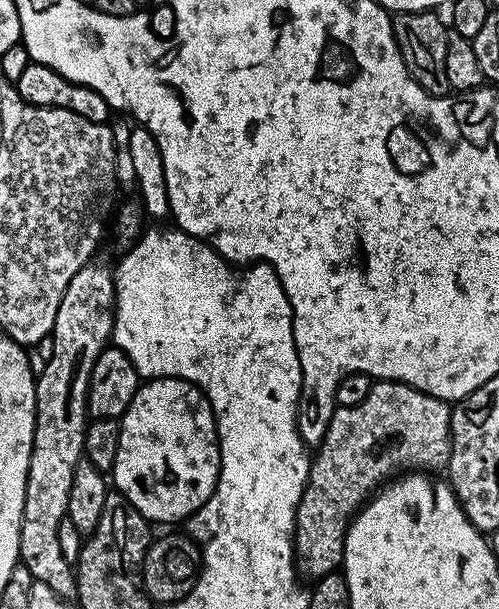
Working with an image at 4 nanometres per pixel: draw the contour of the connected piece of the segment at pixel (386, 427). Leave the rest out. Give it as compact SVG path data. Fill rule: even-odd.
M382 379L374 382L367 397L363 397L359 405L337 407L320 447L316 448L312 456L309 479L305 482L305 492L299 501L297 531L293 535L298 572L306 580L316 581L338 570L345 558L345 534L349 532L350 522L370 496L382 484L400 476L406 469L413 473L444 472L449 465L452 444L450 404L406 383Z

